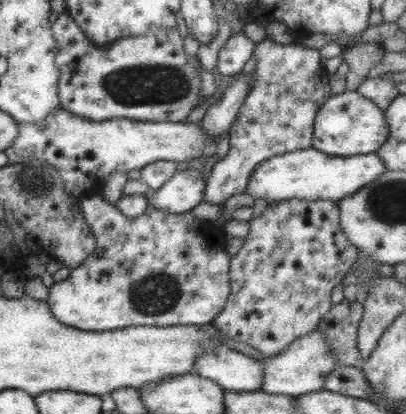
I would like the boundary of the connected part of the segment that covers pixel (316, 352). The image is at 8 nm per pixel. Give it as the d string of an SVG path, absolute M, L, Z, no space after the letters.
M317 329L294 339L277 355L265 356L260 362L262 388L258 388L258 391L268 394L282 394L292 398L321 390L326 376L330 376L330 372L336 368L329 344L326 344L325 336Z

